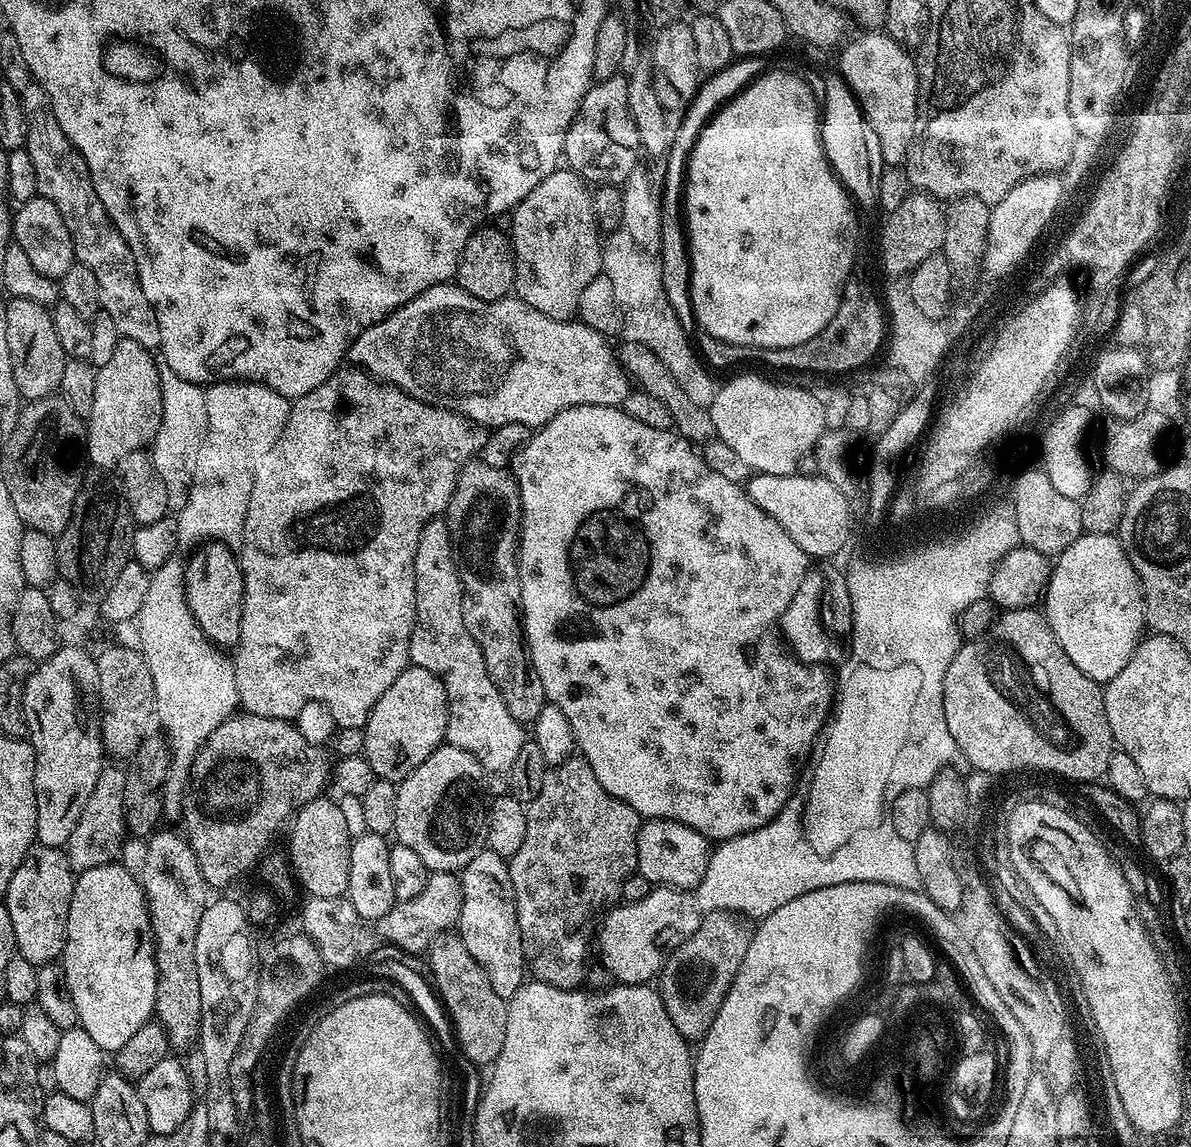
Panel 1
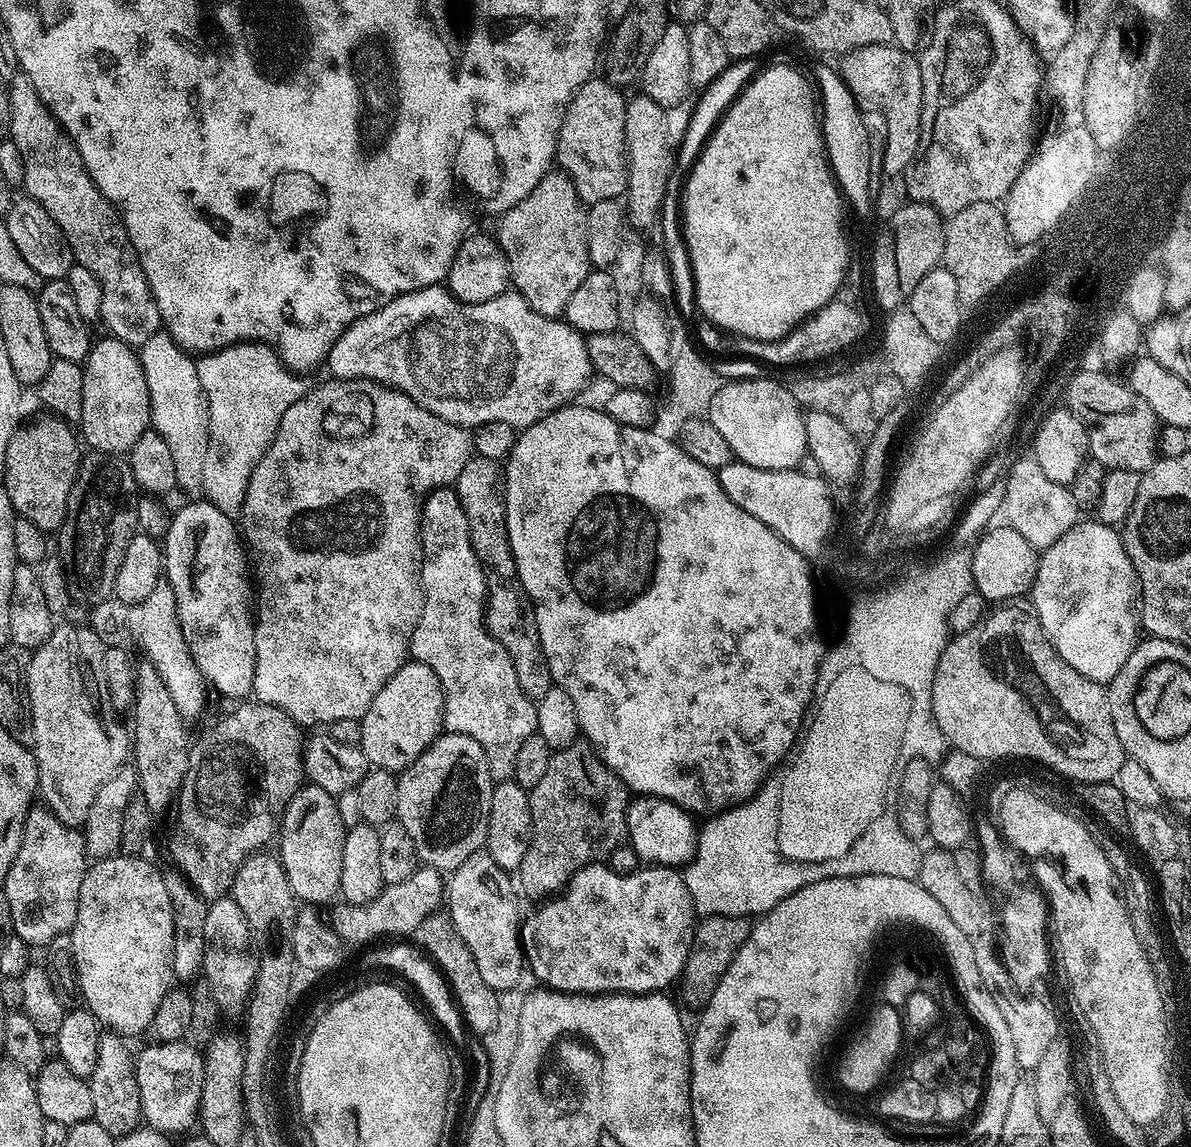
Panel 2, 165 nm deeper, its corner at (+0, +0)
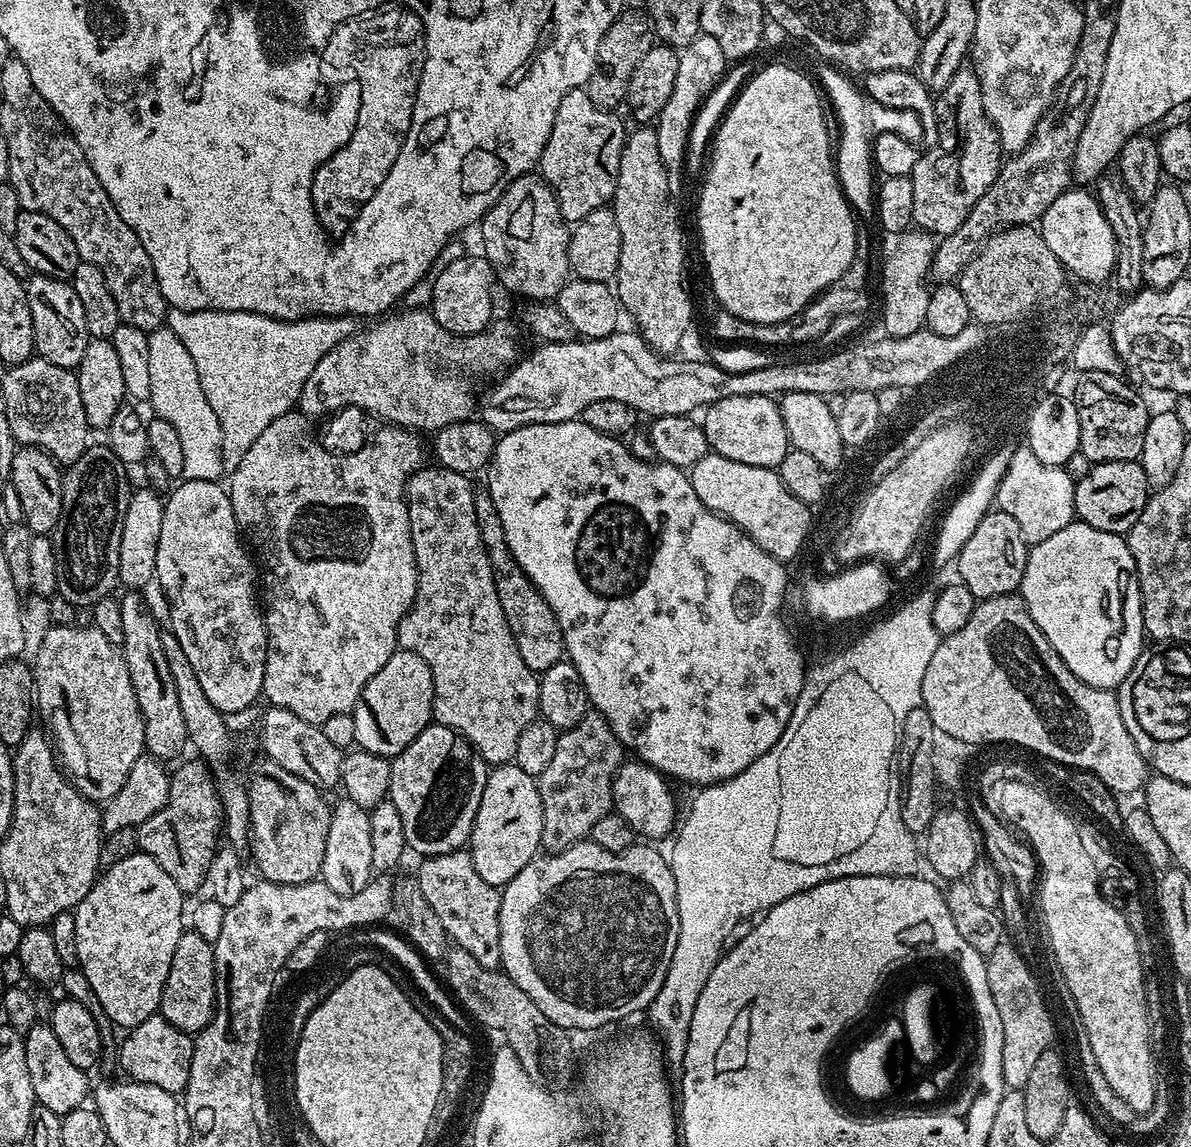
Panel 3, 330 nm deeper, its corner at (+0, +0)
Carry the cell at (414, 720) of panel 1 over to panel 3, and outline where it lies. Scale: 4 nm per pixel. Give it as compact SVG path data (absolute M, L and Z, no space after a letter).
M397 650L390 662L366 682L360 700L352 709L356 744L370 754L394 757L402 754L422 730L433 723L434 678L430 666L418 654Z

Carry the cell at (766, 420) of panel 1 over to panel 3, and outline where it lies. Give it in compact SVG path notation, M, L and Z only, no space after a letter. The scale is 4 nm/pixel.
M731 396L707 405L702 427L715 455L734 458L750 466L775 469L790 450L779 403L770 396Z

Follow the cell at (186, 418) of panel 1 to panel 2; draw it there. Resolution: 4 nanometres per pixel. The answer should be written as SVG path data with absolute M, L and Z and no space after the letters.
M166 330L155 332L145 344L139 345L138 355L150 390L151 427L170 446L176 488L199 493L208 449L208 399L204 397L202 382L198 382L196 360Z

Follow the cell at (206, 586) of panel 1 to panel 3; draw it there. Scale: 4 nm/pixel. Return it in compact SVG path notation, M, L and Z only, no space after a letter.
M184 480L171 489L164 500L164 513L162 514L162 534L158 538L158 562L156 563L156 580L158 587L164 593L168 604L172 609L171 631L177 636L182 649L190 660L191 666L198 676L198 681L202 684L202 690L210 702L223 714L230 712L244 712L257 699L261 699L264 690L264 667L266 666L266 654L268 653L268 631L264 628L264 617L261 605L258 603L258 576L252 573L254 560L242 539L240 525L234 518L232 503L227 491L217 481L214 480Z

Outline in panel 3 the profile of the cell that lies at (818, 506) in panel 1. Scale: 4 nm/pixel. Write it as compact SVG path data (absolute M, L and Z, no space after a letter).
M710 454L690 469L690 475L694 494L698 494L704 505L716 515L725 516L737 524L775 560L789 562L800 556L796 548L805 547L805 539L812 528L813 509L786 490L779 471Z

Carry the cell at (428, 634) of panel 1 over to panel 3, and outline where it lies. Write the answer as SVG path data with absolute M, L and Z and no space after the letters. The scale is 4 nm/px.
M422 466L408 480L408 513L410 514L410 534L414 542L414 558L416 559L416 600L412 607L408 609L407 614L400 620L399 626L396 627L397 645L405 652L418 654L422 662L426 662L432 671L434 678L434 706L432 714L435 723L444 724L447 728L452 728L459 732L469 744L475 748L476 753L484 759L485 764L495 766L497 764L510 764L515 761L516 751L518 750L518 738L526 726L530 726L532 720L537 719L540 711L540 677L537 673L526 666L522 660L522 654L518 654L518 646L514 642L514 634L510 632L510 626L506 620L506 614L502 612L502 602L498 602L498 590L494 586L492 577L492 567L490 558L484 549L482 534L478 530L476 521L476 511L474 502L476 501L476 492L467 475L463 472L455 472L449 468L439 466Z

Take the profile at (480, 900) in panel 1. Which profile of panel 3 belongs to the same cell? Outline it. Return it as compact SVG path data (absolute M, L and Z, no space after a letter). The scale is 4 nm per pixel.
M468 850L430 856L419 861L420 873L414 878L422 886L422 894L426 894L426 902L430 902L434 914L442 922L448 932L448 939L453 945L480 962L482 966L500 968L500 893L501 889L490 886L474 870L472 853Z

